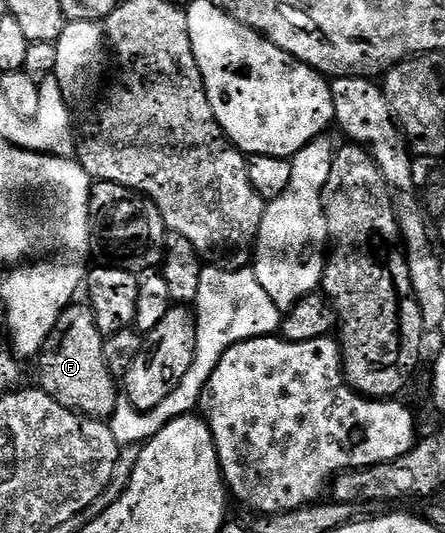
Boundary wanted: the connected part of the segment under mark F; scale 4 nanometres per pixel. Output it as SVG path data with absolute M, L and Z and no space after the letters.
M83 301L72 302L61 313L46 345L37 356L38 386L46 395L53 397L53 401L65 405L71 411L88 415L90 419L110 420L119 404L121 391L111 370L107 368L104 342L105 336L97 329L97 321L90 307Z

